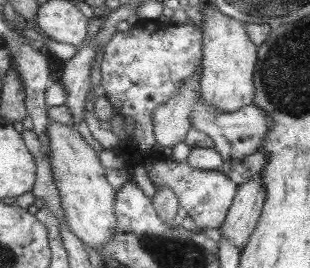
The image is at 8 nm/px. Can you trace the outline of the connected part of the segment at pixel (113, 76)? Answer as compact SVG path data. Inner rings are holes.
M149 22L148 28L135 26L126 32L116 32L104 45L100 60L100 86L112 103L116 114L130 116L133 122L131 144L142 150L156 147L154 109L168 101L188 77L201 70L201 30L191 24L163 26Z

